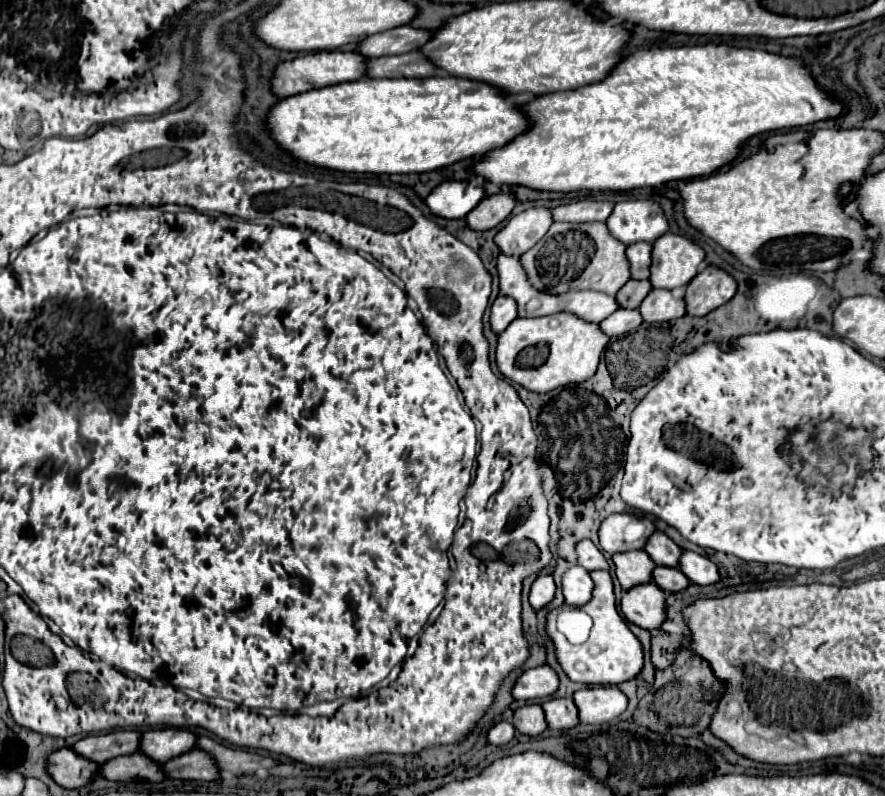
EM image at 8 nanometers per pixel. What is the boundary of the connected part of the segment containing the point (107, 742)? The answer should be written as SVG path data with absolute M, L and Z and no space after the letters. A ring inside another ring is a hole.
M111 731L111 733L103 733L103 735L89 735L81 741L77 741L73 745L73 749L103 765L105 761L111 761L113 757L121 757L121 755L133 755L139 753L141 749L141 733L139 731Z

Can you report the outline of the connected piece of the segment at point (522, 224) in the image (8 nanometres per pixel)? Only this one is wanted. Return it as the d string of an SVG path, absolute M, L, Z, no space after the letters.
M531 207L515 217L495 235L495 243L505 255L523 255L529 251L553 225L553 215L547 207Z

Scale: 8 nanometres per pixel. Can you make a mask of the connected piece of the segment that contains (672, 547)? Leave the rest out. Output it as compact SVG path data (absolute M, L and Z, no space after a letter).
M653 533L645 545L649 557L663 567L679 567L683 549L677 547L665 533Z

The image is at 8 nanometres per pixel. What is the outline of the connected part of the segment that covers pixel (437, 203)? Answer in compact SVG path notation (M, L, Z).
M443 181L425 199L431 213L445 219L461 219L485 197L481 185L471 181Z

